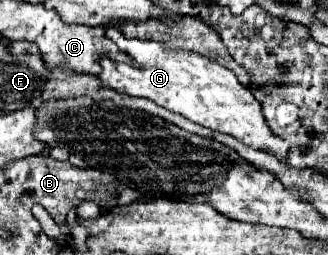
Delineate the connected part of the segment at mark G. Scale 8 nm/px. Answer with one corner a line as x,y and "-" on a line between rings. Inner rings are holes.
115,27
107,29
107,37
123,51
127,51
139,67
117,63
111,59
101,59
101,83
105,87
111,87
115,91
145,97
155,101
159,107
165,107
173,113
179,113
187,117
189,121
209,127
213,131
225,133
235,137
237,141
257,149
275,155
281,163
285,163
285,157
289,153
287,141
279,139
267,125
259,101
253,97
251,89
241,85
233,71
221,67
219,63
213,63
211,59
205,59
203,55
189,55
189,51
165,51
165,47
159,47
159,43
153,41
137,41
127,39
117,31

